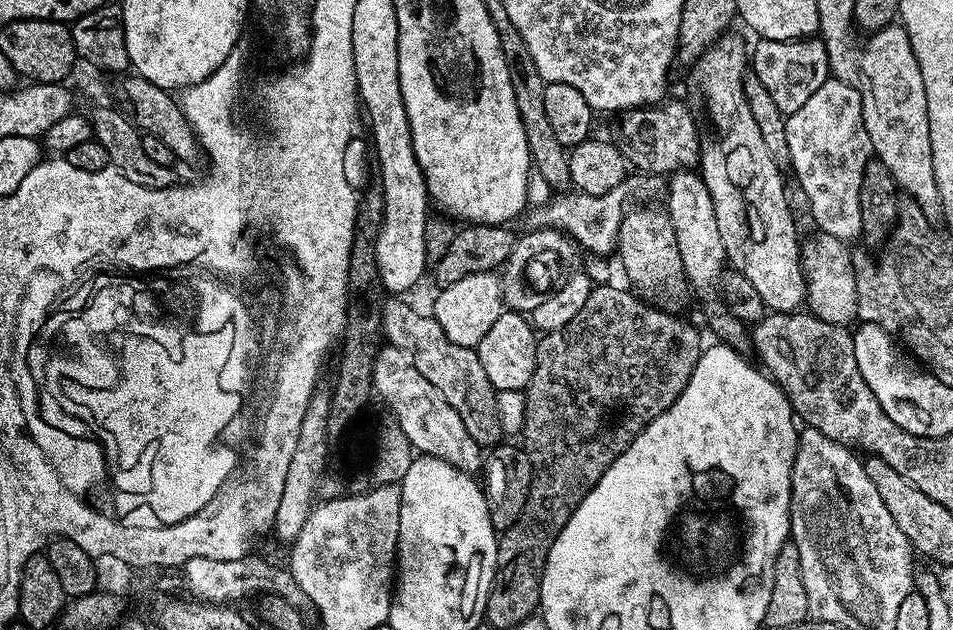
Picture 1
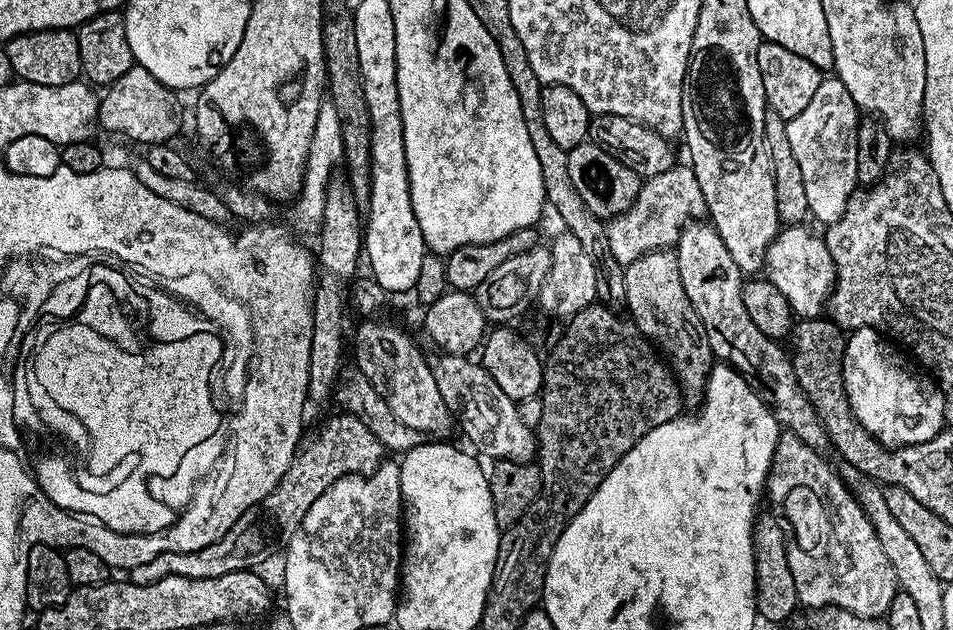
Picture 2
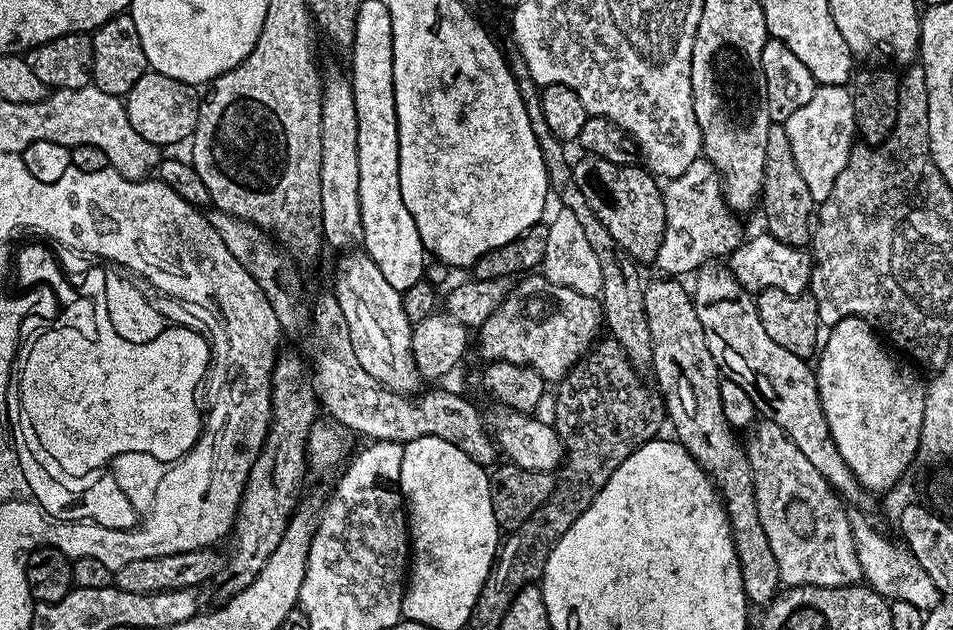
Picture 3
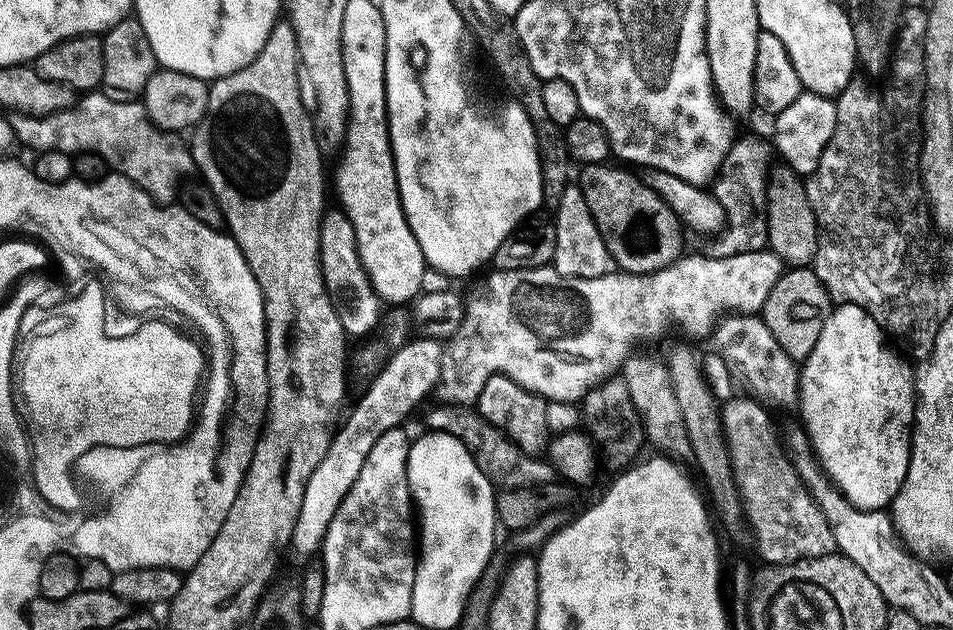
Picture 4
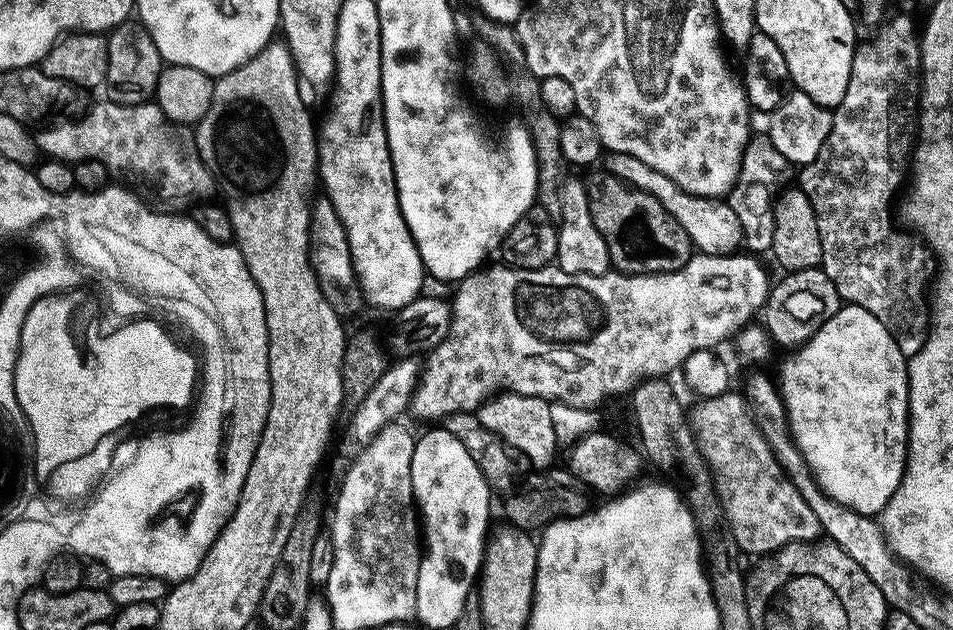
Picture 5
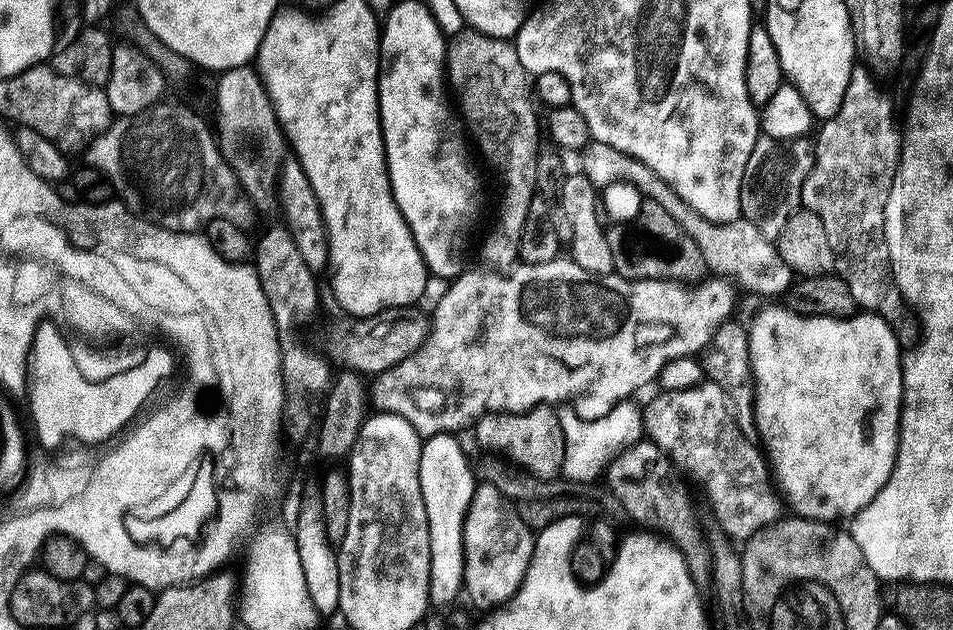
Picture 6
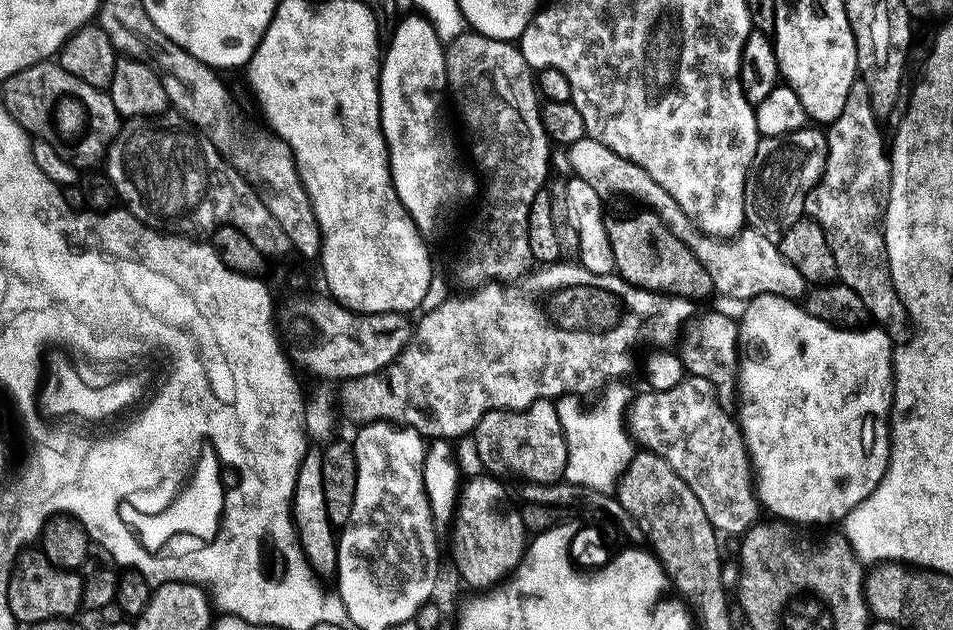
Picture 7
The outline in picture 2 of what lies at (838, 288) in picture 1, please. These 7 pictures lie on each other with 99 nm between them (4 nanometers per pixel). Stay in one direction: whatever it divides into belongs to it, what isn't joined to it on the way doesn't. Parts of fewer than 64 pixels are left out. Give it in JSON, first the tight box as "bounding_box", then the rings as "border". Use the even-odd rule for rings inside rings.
{"bounding_box":[763,227,836,320],"border":[[[781,227],[768,249],[764,251],[763,271],[767,279],[771,280],[774,286],[778,286],[782,294],[786,294],[797,317],[814,320],[825,311],[828,298],[836,286],[836,267],[834,258],[830,258],[830,250],[823,235],[819,231],[811,232],[804,227]]]}

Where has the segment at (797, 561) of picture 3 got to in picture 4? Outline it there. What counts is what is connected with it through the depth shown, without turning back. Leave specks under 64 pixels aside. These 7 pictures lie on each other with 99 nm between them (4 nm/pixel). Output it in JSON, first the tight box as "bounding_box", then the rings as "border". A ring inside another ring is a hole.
{"bounding_box":[722,398,837,566],"border":[[[733,398],[727,401],[722,408],[722,419],[724,436],[732,455],[732,468],[736,471],[736,483],[760,552],[772,566],[833,555],[837,546],[830,522],[804,484],[793,457],[788,457],[771,414],[759,399],[756,400]]]}

